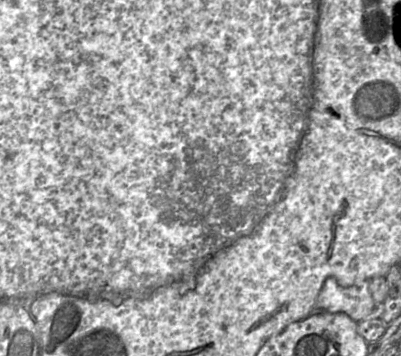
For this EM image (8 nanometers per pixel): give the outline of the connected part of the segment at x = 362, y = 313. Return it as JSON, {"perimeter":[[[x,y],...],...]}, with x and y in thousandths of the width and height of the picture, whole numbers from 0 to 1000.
{"perimeter":[[[835,781],[810,787],[788,848],[788,876],[860,879],[895,907],[943,882],[923,820],[923,789],[885,803],[850,806]]]}

